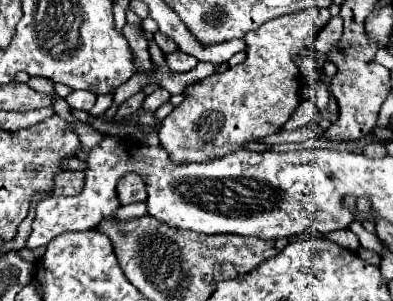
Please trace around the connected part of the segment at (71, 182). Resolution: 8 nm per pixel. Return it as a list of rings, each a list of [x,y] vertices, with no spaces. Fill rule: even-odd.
[[[64,171],[54,179],[54,195],[78,195],[82,191],[84,175],[82,171]]]

